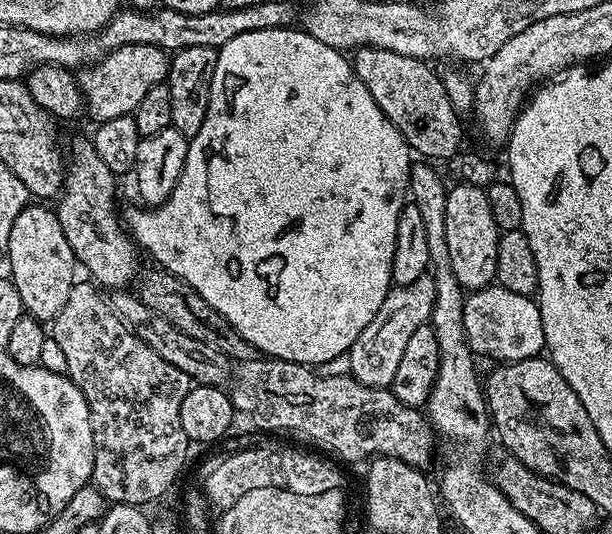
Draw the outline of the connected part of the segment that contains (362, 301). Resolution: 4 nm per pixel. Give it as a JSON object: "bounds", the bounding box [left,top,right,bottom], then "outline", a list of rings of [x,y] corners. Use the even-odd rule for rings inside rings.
{"bounds":[123,26,411,366],"outline":[[[293,26],[255,30],[251,34],[231,38],[231,42],[218,51],[207,114],[203,118],[203,126],[199,126],[199,134],[190,139],[187,162],[183,162],[183,174],[179,174],[171,198],[156,206],[136,206],[129,213],[124,213],[123,223],[134,244],[153,259],[150,261],[156,267],[164,268],[187,282],[187,286],[199,293],[211,310],[219,310],[219,314],[223,314],[223,318],[227,318],[227,322],[231,322],[231,326],[235,326],[238,334],[247,338],[258,353],[275,360],[316,366],[346,355],[371,318],[375,317],[391,289],[395,226],[409,191],[409,156],[411,149],[408,142],[386,118],[383,110],[379,110],[375,98],[371,98],[371,90],[359,82],[350,57],[344,51],[323,46],[319,38],[311,38],[311,34]]]}

